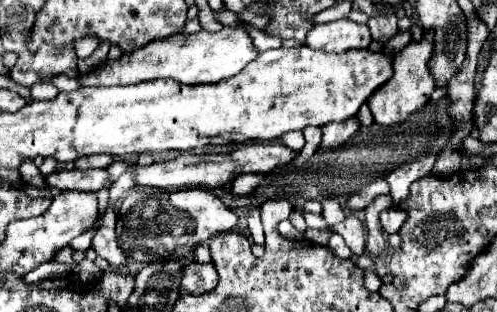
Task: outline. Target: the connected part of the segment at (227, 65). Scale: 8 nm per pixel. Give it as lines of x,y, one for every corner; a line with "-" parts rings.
245,24
233,28
223,26
219,32
199,30
193,34
175,34
153,40
153,44
147,44
141,52
133,52
133,56
105,60
91,76
79,76
79,82
81,86
125,86
157,78
173,78
181,84
215,84
239,74
251,60
257,58
257,54
259,52
245,30

